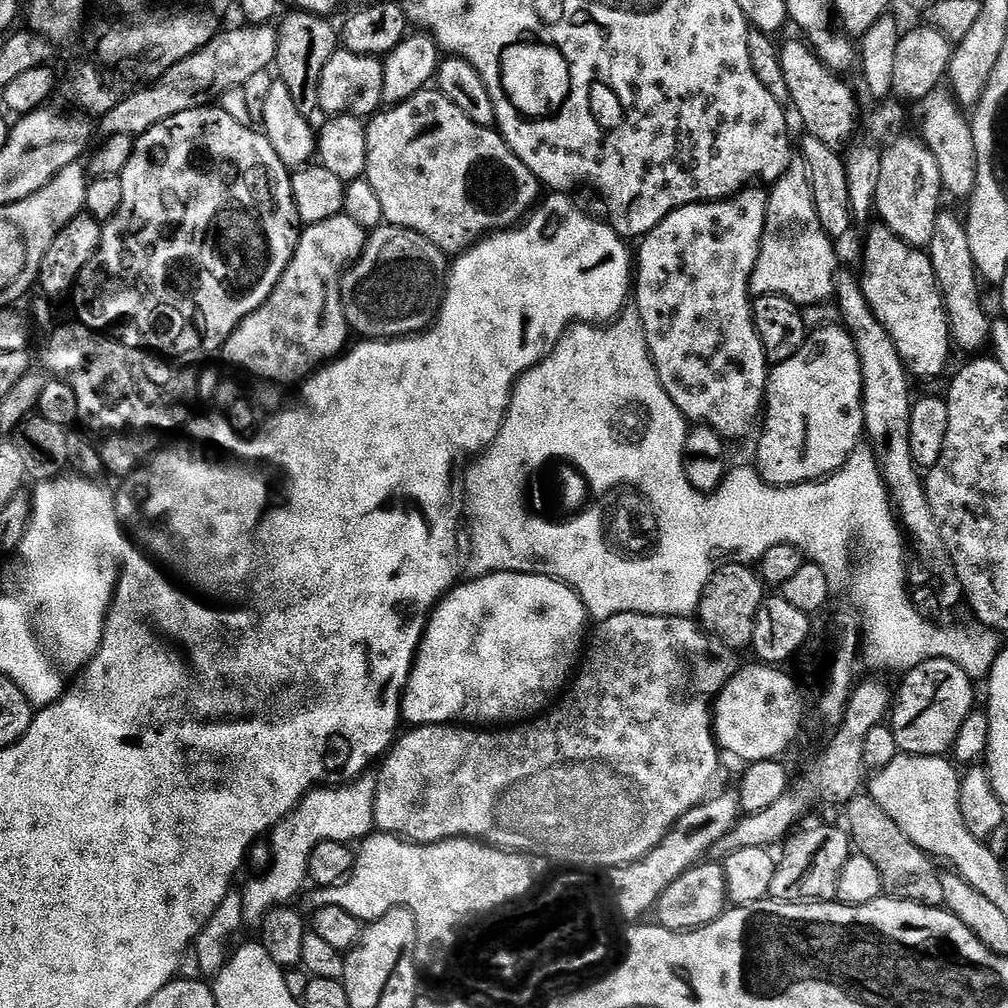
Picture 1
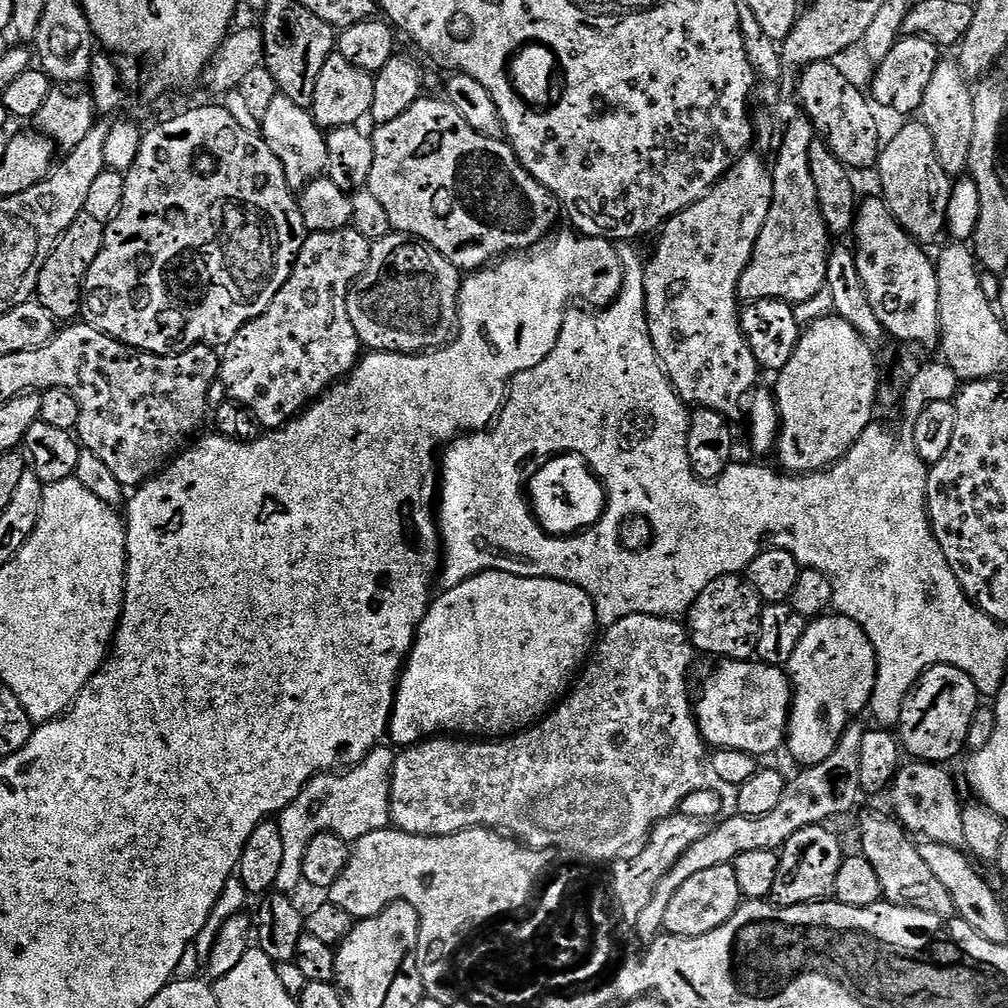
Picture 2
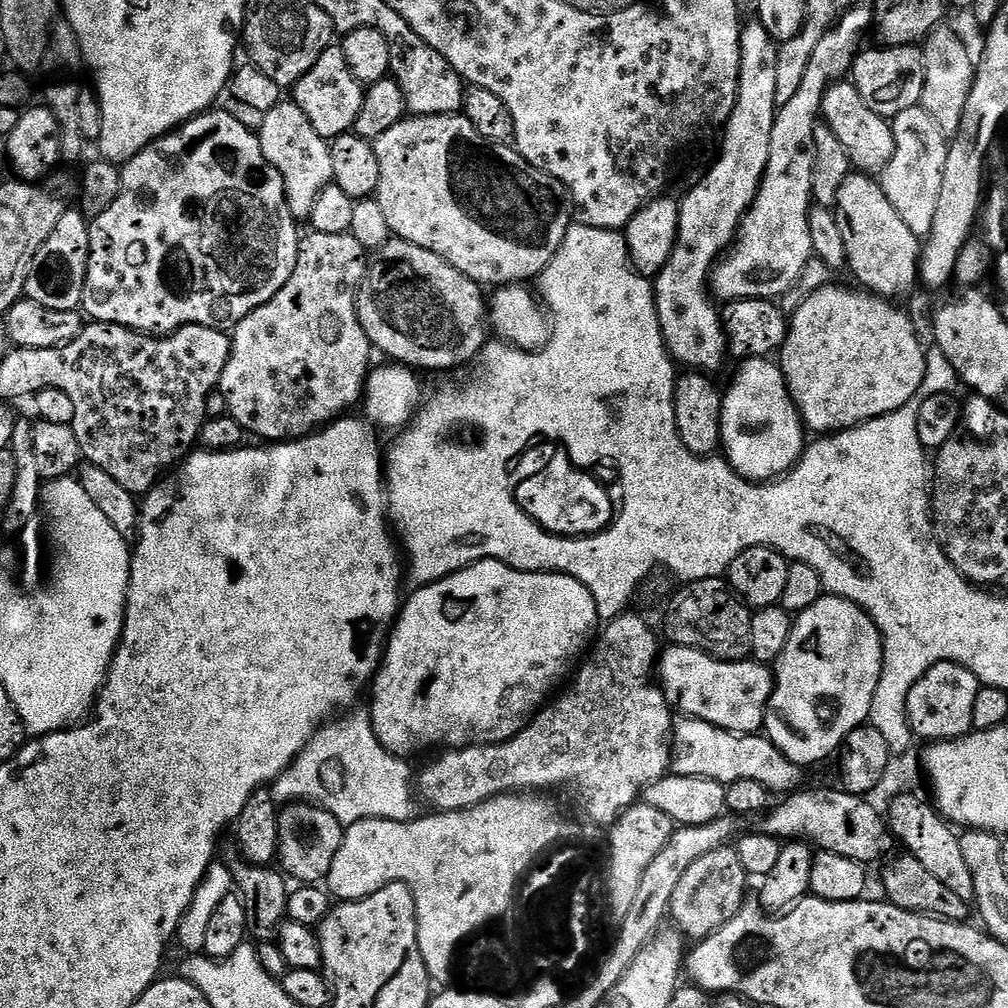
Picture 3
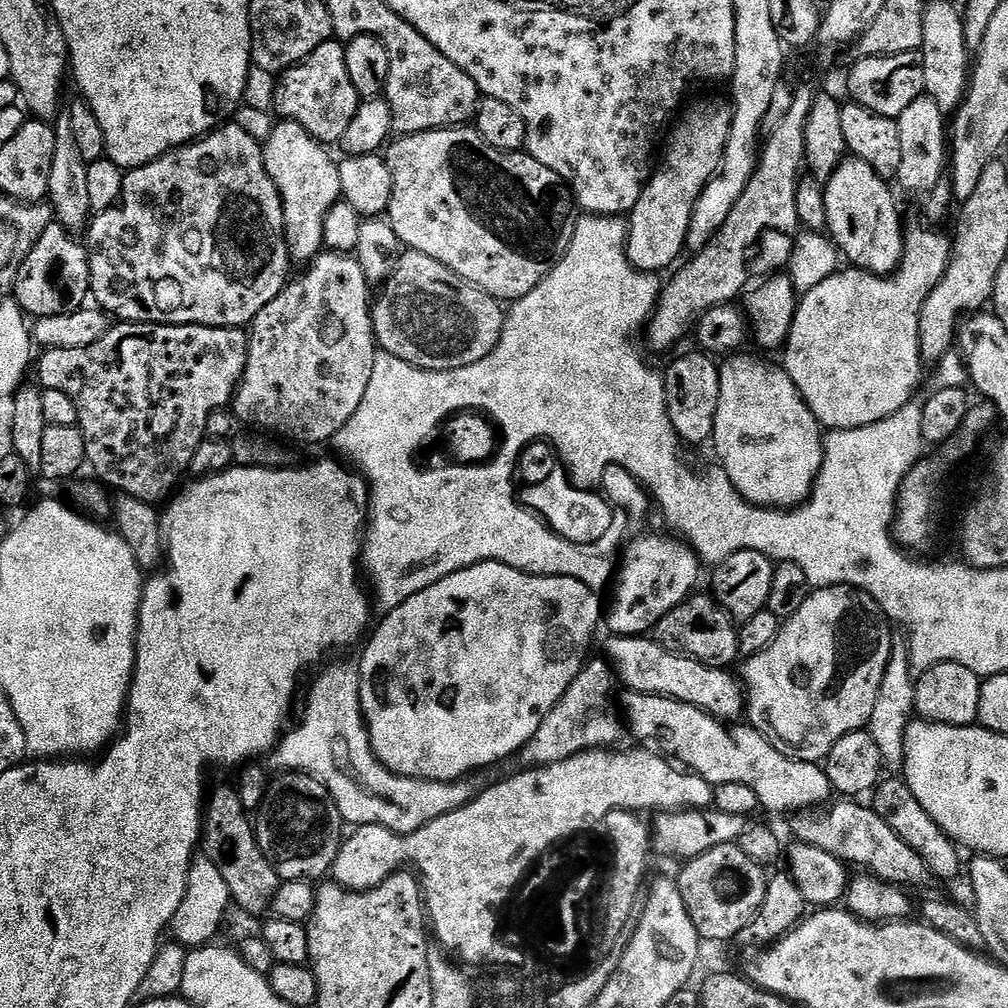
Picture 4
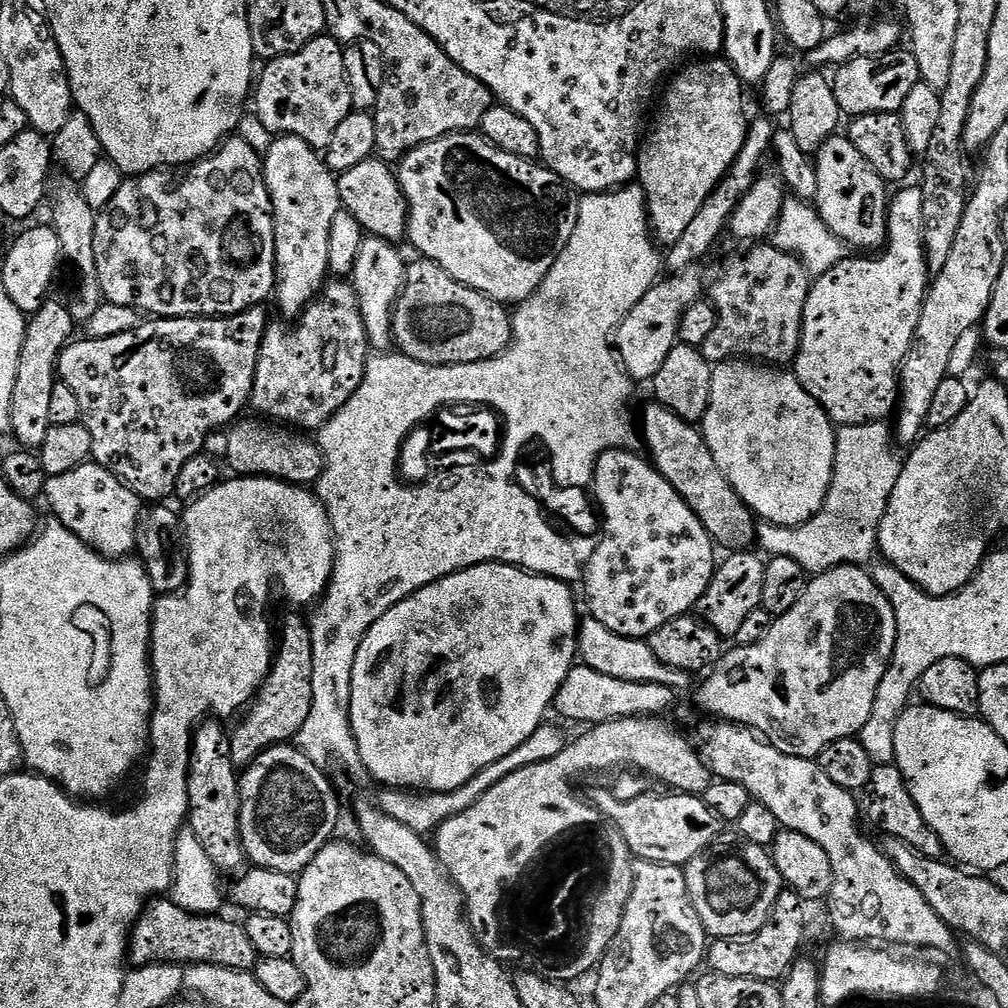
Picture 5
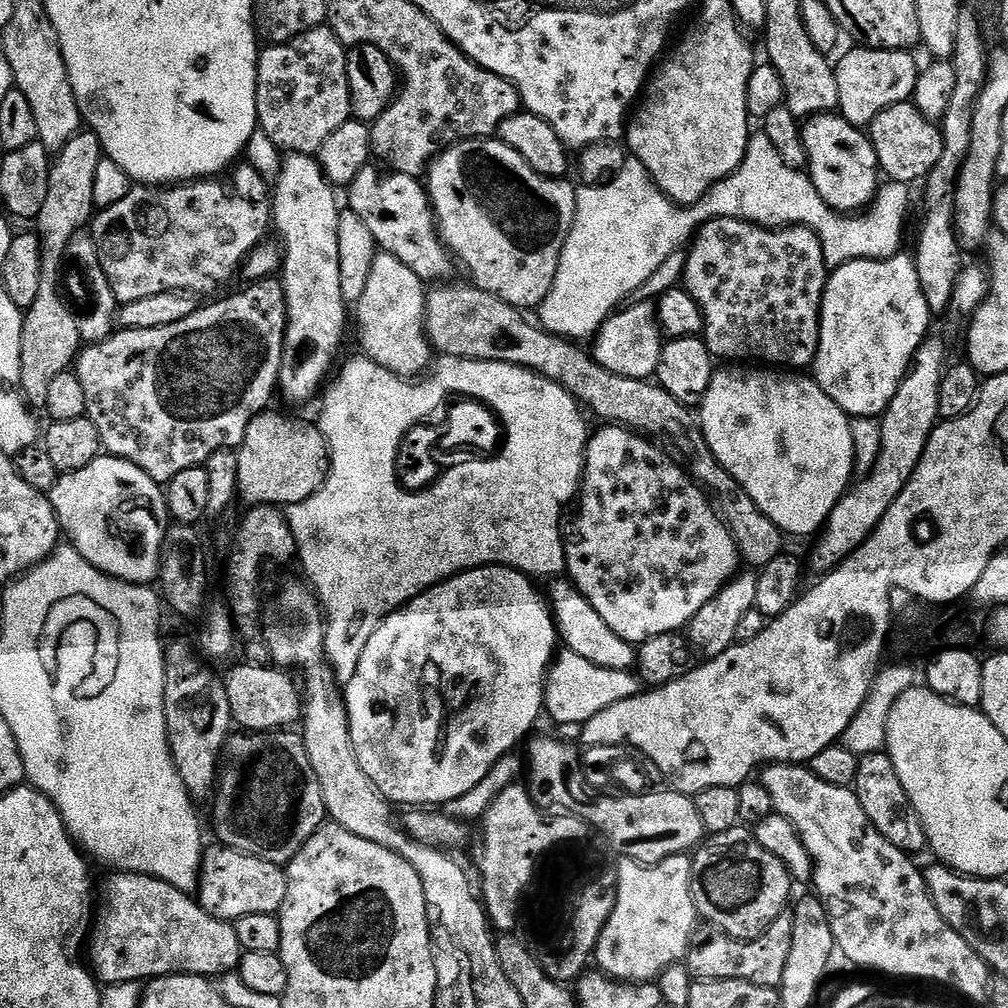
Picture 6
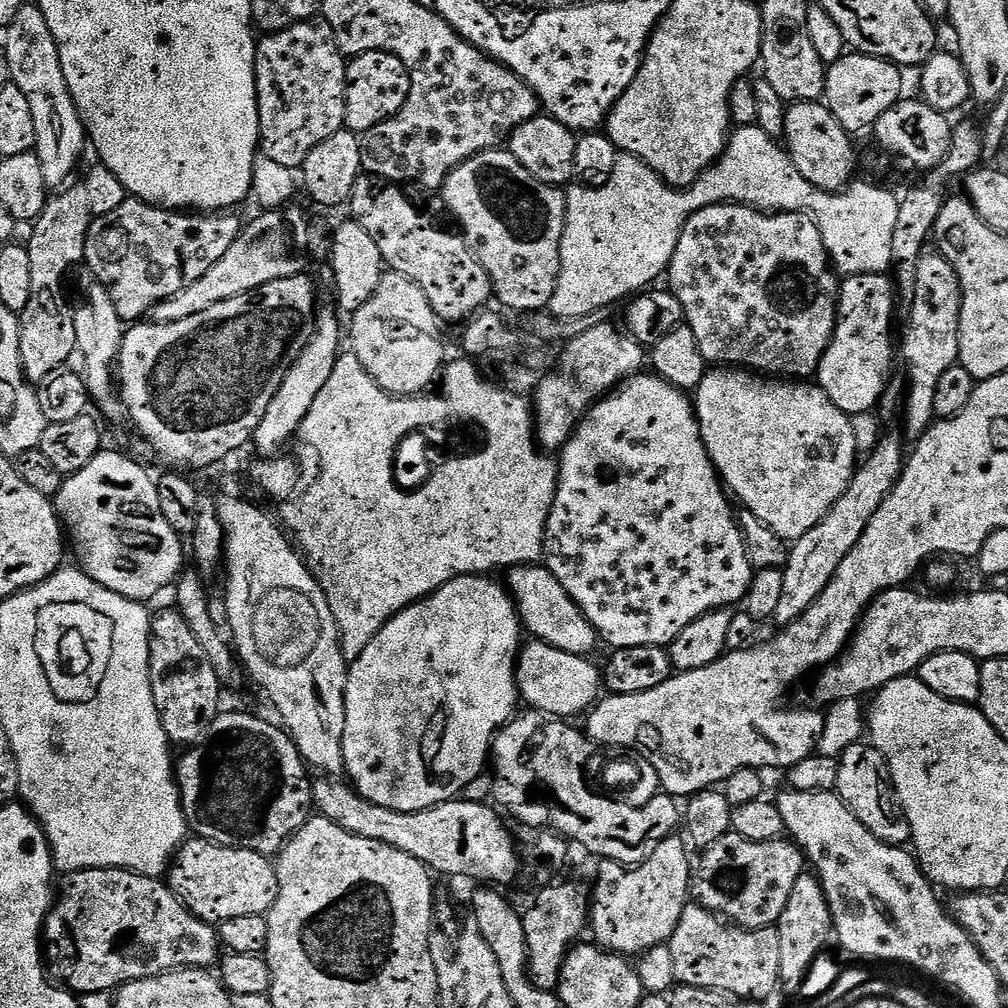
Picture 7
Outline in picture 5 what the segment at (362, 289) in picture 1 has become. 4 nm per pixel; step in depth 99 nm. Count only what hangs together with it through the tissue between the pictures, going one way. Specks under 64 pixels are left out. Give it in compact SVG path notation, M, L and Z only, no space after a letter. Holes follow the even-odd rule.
M416 258L404 273L404 290L394 309L394 340L405 356L421 360L423 364L469 364L501 356L512 342L512 318L509 309L491 300L470 286L462 286L432 260Z

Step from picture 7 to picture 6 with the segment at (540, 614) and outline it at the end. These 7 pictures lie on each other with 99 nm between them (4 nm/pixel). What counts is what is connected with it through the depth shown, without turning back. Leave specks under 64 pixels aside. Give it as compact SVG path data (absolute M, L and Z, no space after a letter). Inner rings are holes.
M556 578L551 581L552 589L546 592L546 599L552 609L552 617L556 619L556 634L567 651L586 658L586 662L594 662L594 666L602 666L606 670L627 672L635 669L637 649L626 643L602 618L598 618L598 610L586 602L586 598L572 585L567 578Z

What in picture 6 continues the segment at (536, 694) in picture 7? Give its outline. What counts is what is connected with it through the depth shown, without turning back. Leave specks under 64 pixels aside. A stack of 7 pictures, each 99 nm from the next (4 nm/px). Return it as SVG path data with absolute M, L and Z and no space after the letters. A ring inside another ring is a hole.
M564 650L553 659L548 669L548 678L544 681L544 712L556 726L561 724L579 724L583 726L594 714L602 714L606 706L622 702L631 696L637 696L642 690L642 681L635 671L619 672L594 666L578 654Z

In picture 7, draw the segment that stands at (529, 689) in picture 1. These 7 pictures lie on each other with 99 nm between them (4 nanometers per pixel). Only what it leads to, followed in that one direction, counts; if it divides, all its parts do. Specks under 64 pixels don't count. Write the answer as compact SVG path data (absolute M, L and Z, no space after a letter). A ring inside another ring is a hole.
M473 574L459 576L446 582L430 596L403 608L398 615L387 620L382 630L362 650L360 657L351 661L346 682L344 705L346 706L346 726L344 727L344 772L350 784L362 798L374 802L378 806L386 806L386 810L399 812L417 812L438 806L447 800L455 800L467 789L474 778L478 778L490 760L492 741L496 739L497 732L517 715L516 700L521 699L520 690L516 683L516 661L522 647L520 632L522 625L520 614L516 610L516 601L512 593L503 583L500 584L488 574Z

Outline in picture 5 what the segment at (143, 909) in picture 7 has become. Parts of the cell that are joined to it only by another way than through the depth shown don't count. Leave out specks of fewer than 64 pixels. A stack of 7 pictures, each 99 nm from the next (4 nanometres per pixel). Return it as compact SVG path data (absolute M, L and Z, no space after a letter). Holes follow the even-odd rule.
M171 898L153 899L136 919L132 935L128 937L128 960L137 968L156 963L213 964L239 972L252 972L258 957L243 923L220 919L219 915L190 914Z

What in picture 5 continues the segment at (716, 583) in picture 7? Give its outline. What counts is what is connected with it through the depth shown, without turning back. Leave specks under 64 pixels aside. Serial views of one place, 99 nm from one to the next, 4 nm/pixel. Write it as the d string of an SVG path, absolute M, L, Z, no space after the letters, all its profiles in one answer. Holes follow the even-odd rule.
M617 450L604 452L598 458L594 477L594 500L602 513L602 535L599 537L599 540L601 539L600 545L593 550L592 557L589 560L587 557L586 567L582 572L582 585L584 584L584 592L588 595L588 608L592 611L589 612L591 619L602 622L602 626L606 626L606 630L614 630L614 634L622 634L626 638L634 638L635 640L648 640L658 629L666 626L666 622L679 616L689 615L699 605L716 574L718 548L712 535L706 530L706 526L702 526L698 514L694 514L694 510L690 510L690 506L680 497L678 490L674 490L674 486L670 486L670 482L656 469L655 464L649 462L643 455L640 457L635 456L636 454L632 450Z

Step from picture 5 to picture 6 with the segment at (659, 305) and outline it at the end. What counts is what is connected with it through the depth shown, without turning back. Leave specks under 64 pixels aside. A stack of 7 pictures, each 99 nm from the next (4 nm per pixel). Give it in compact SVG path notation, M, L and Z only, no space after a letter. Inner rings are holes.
M649 302L621 307L600 327L594 337L594 343L596 345L590 348L591 355L596 363L601 364L606 370L618 372L622 378L652 380L664 349L657 305Z

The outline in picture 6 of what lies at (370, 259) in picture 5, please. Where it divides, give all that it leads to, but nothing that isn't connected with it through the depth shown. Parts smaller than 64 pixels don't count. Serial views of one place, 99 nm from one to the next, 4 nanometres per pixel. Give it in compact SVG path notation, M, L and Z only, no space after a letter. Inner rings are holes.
M386 251L377 254L370 278L366 278L366 294L354 304L354 324L356 320L360 327L363 355L401 378L419 377L434 357L434 349L424 332L425 299L425 281L420 280L406 262L398 262L398 258Z

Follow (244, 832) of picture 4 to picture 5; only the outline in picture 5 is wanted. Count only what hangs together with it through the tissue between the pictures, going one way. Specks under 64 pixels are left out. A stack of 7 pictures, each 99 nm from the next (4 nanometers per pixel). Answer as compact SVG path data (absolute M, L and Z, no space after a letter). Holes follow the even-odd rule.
M209 718L192 733L186 824L194 838L198 838L202 850L206 850L210 862L214 862L214 866L220 869L221 873L236 874L246 864L240 833L240 777L238 769L231 761L229 733L224 732L220 724L223 723L219 719Z

